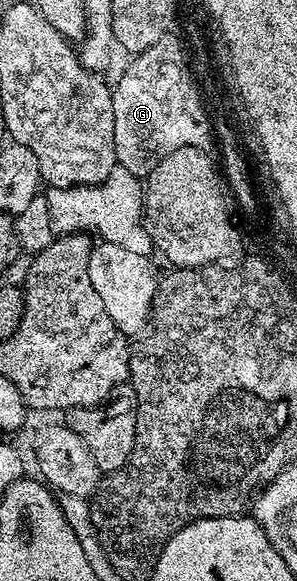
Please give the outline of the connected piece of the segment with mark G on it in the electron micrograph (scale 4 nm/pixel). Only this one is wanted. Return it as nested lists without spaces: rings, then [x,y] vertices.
[[[168,37],[158,40],[147,50],[133,55],[126,66],[126,71],[112,86],[112,116],[114,117],[114,157],[121,169],[139,176],[151,174],[172,152],[191,146],[197,150],[206,150],[212,140],[212,123],[203,101],[202,91],[194,82],[193,76],[186,78],[178,43],[180,39]]]

